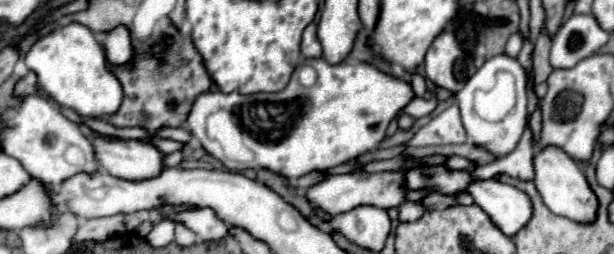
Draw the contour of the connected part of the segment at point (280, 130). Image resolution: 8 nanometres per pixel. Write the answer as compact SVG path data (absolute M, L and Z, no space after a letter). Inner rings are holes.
M308 58L304 64L310 64L316 68L318 72L318 80L314 86L306 88L298 82L298 70L292 74L290 84L282 90L282 92L258 92L256 96L240 96L238 92L204 92L196 98L196 104L192 106L192 112L188 116L188 128L190 132L200 140L202 148L212 154L214 158L218 158L228 170L240 172L244 168L266 168L272 170L284 178L300 178L304 174L310 174L314 170L328 170L334 166L340 166L348 160L354 160L366 152L370 152L374 146L378 146L384 136L386 130L390 126L390 122L396 118L396 114L414 98L414 90L408 82L394 78L382 70L378 70L374 64L370 62L344 62L338 66L330 66L324 58ZM218 110L228 110L238 126L240 126L240 148L236 150L246 150L244 158L246 160L234 160L230 158L230 152L226 148L222 148L220 144L216 144L214 140L208 138L206 134L206 120L210 114L218 112Z

